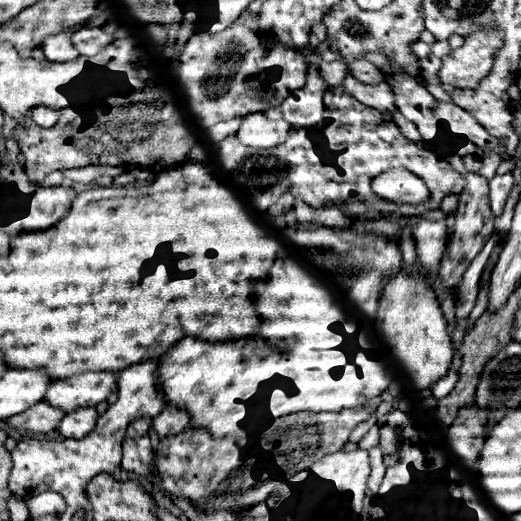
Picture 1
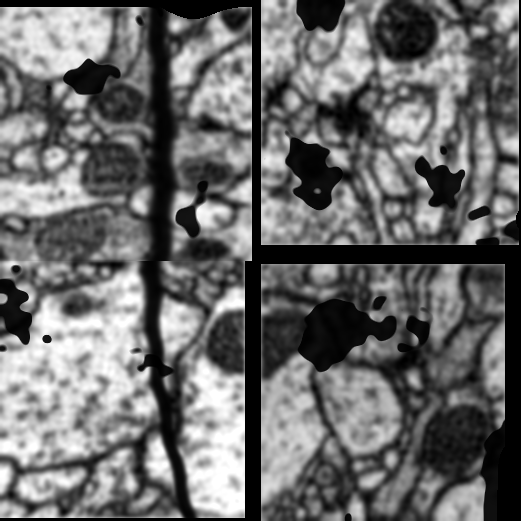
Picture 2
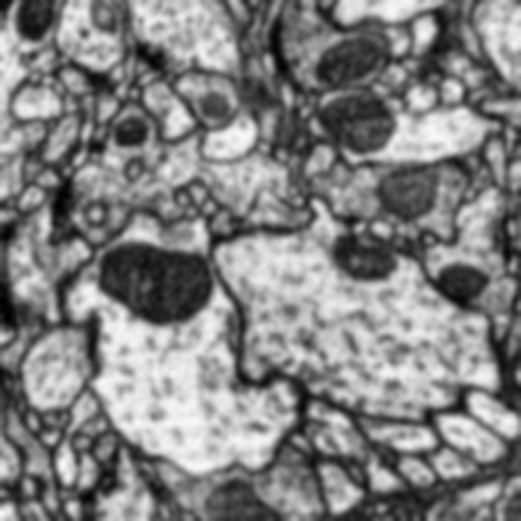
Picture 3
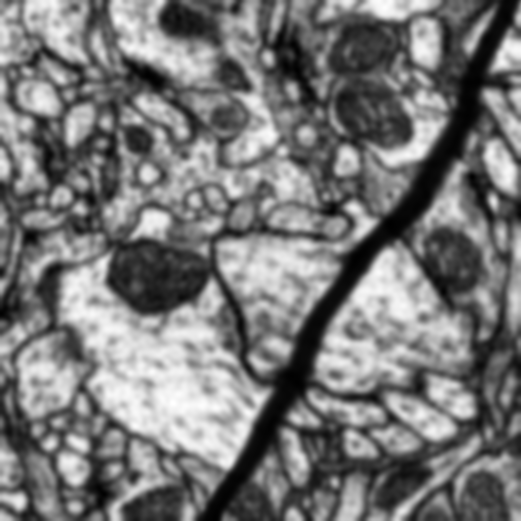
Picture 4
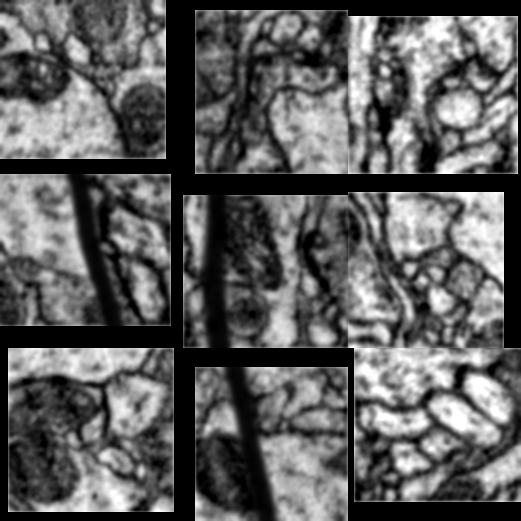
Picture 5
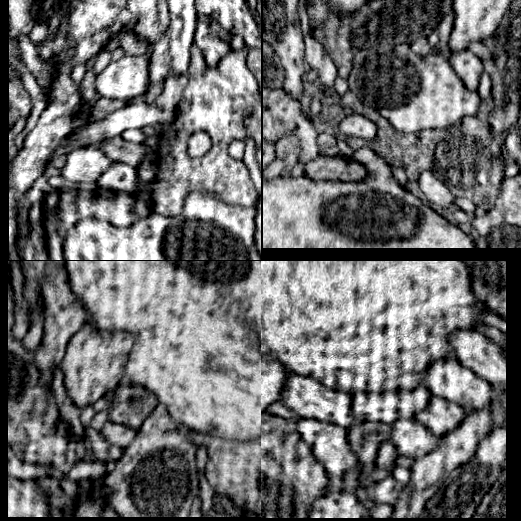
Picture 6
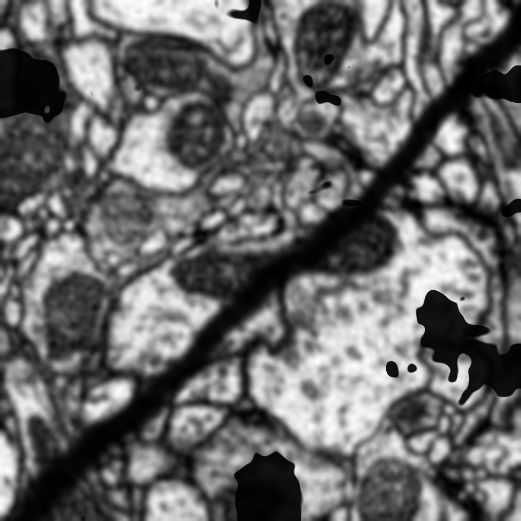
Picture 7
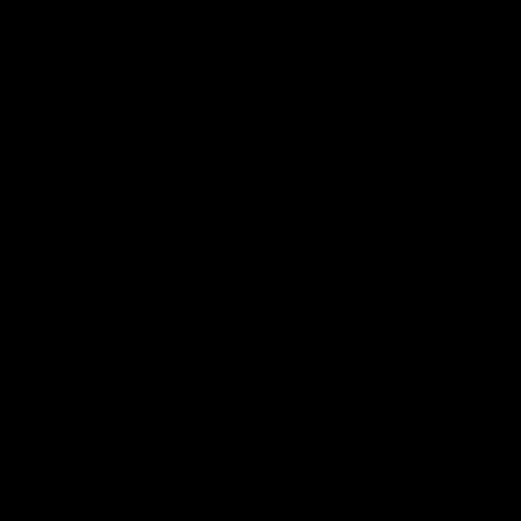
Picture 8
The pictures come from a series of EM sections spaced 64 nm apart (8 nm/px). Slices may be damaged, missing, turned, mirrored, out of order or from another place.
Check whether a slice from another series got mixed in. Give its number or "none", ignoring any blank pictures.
none

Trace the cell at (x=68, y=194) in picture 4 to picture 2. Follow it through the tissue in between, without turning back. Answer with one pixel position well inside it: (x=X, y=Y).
(x=402, y=230)

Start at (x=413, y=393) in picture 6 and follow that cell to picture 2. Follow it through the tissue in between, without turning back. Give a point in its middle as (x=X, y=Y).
(x=52, y=484)

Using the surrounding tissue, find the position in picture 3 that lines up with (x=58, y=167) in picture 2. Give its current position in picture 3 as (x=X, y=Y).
(x=416, y=109)

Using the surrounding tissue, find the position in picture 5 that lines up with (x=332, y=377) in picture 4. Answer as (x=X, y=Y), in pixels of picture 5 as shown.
(x=393, y=394)

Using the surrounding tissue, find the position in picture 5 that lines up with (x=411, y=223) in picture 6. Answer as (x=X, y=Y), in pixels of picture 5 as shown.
(x=49, y=81)

